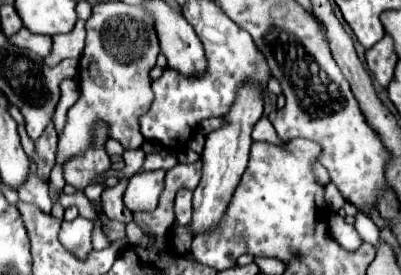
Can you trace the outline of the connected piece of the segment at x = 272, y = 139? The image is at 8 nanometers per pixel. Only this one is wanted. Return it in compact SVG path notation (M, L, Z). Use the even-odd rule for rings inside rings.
M260 118L260 120L254 124L252 140L264 140L264 142L278 144L278 146L282 146L282 144L284 144L284 142L280 142L280 138L276 136L276 130L274 130L274 126L270 124L270 120L268 120L268 118Z

